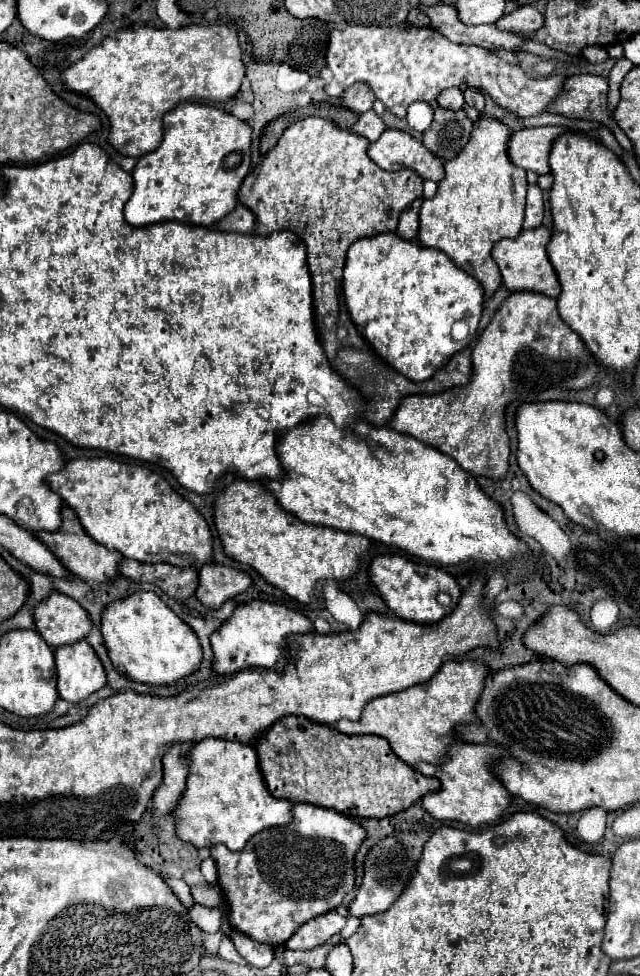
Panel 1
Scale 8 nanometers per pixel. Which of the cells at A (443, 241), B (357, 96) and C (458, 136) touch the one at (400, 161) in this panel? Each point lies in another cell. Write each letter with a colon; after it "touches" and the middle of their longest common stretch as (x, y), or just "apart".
A: touches (444, 172)
B: apart
C: touches (431, 151)

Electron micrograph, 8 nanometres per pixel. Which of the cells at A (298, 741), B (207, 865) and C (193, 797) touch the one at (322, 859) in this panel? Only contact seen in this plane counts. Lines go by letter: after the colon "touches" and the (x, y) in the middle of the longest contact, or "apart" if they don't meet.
A: touches (329, 808)
B: touches (216, 867)
C: touches (255, 833)

